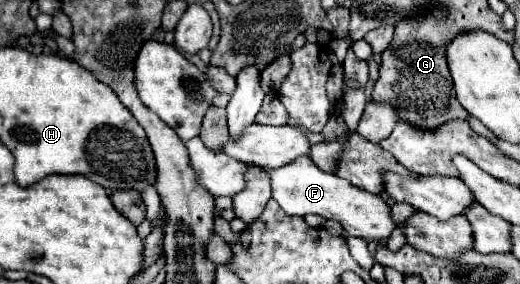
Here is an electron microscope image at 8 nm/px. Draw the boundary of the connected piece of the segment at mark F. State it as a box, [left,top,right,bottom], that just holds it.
[265,156,403,242]

